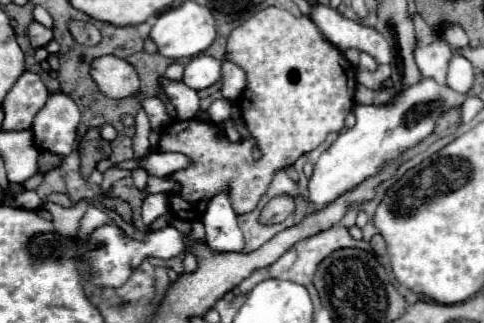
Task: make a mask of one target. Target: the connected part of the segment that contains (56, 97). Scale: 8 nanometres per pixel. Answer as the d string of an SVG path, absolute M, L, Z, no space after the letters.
M50 93L46 105L38 111L32 123L36 149L62 157L68 155L76 141L78 123L78 105L66 93Z

